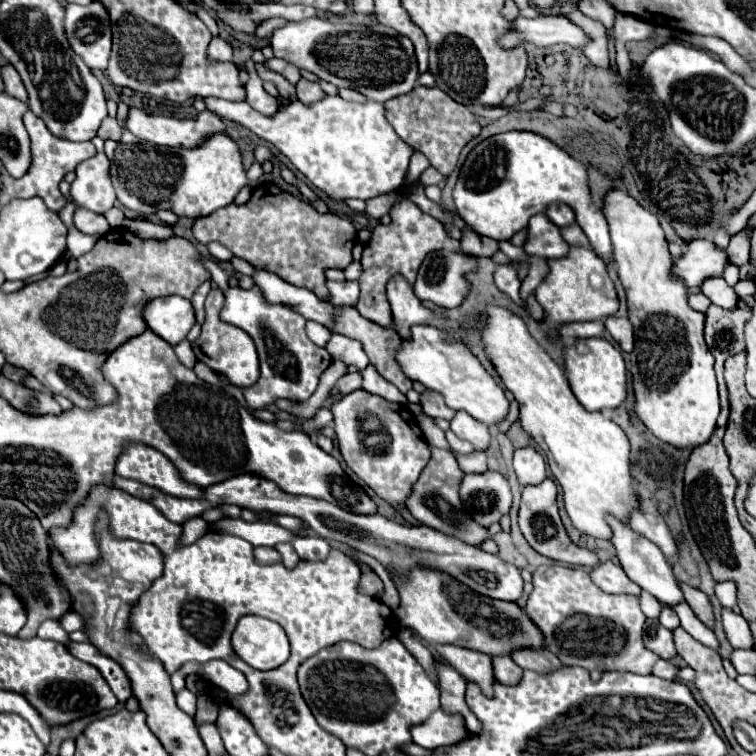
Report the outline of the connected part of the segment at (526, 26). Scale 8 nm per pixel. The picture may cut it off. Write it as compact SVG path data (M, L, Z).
M518 16L514 22L514 30L508 32L500 44L504 48L514 48L520 42L532 42L536 46L552 46L552 44L570 44L578 50L584 50L584 46L592 38L572 20L564 16L542 16L536 20L528 20Z

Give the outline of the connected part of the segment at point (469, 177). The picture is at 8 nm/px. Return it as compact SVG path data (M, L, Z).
M510 130L482 140L468 154L460 170L460 178L454 188L454 202L456 212L472 230L494 240L510 240L518 230L526 228L532 216L544 214L554 202L568 204L594 252L604 258L604 262L612 256L606 218L590 194L588 168L542 134Z

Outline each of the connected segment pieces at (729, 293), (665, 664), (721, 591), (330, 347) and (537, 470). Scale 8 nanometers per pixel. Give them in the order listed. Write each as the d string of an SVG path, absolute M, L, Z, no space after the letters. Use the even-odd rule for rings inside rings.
M710 278L700 288L702 288L702 294L706 294L712 300L712 304L724 310L738 308L738 294L734 292L732 286L724 282L724 278Z
M658 660L658 662L654 664L652 674L654 674L654 676L660 676L660 678L666 678L666 680L676 680L678 670L680 670L680 668L678 668L672 660Z
M722 582L716 584L716 596L726 608L736 608L738 606L738 596L736 596L736 586L732 582Z
M332 334L326 342L326 350L332 358L338 358L346 364L354 364L358 370L364 370L368 366L368 356L364 354L364 348L358 340L352 340L342 334Z
M524 446L514 452L514 470L522 486L538 484L546 478L546 462L536 446Z

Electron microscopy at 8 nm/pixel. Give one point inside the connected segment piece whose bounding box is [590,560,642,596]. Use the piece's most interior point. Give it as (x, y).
(610, 577)

